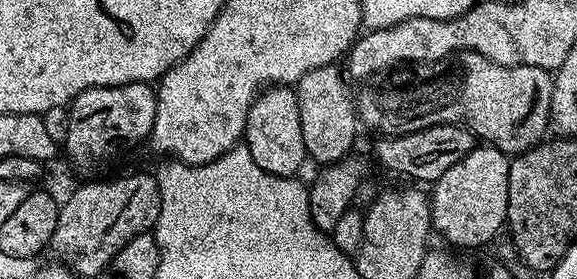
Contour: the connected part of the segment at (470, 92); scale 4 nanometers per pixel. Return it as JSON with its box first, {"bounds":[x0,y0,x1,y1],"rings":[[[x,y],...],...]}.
{"bounds":[355,50,552,156],"rings":[[[460,50],[439,62],[392,68],[360,86],[355,98],[357,117],[379,136],[421,132],[434,126],[463,126],[486,145],[514,156],[544,141],[551,126],[552,71],[502,66],[472,50]]]}

